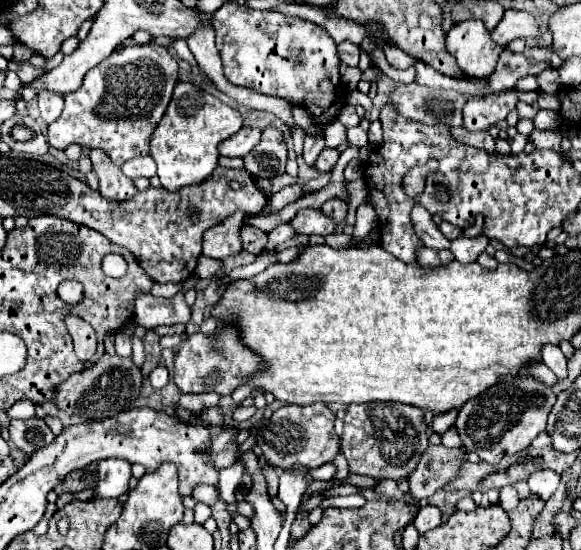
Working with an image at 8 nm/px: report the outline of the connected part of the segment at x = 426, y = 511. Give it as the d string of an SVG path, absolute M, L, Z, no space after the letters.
M432 505L420 507L414 525L416 525L416 529L418 529L420 533L426 533L426 531L430 531L430 529L436 529L438 525L442 525L440 509L438 509L438 507L432 507Z

